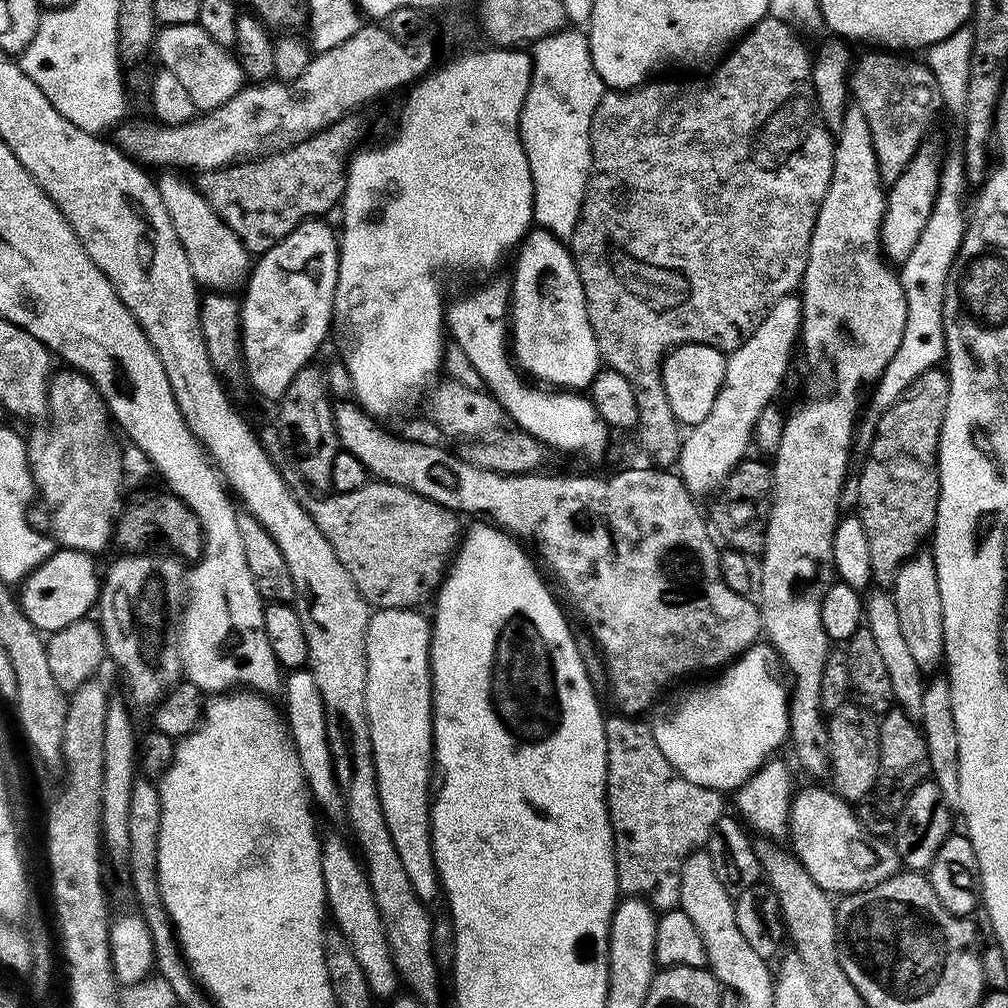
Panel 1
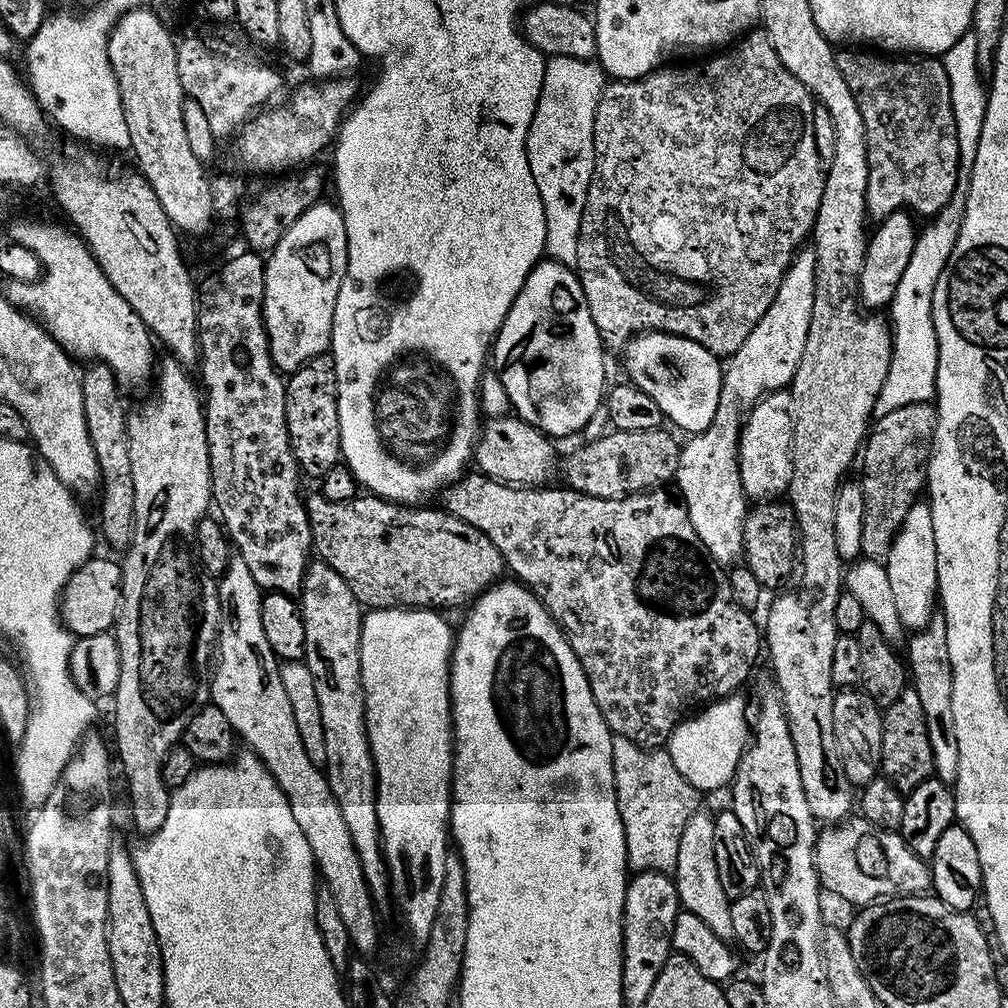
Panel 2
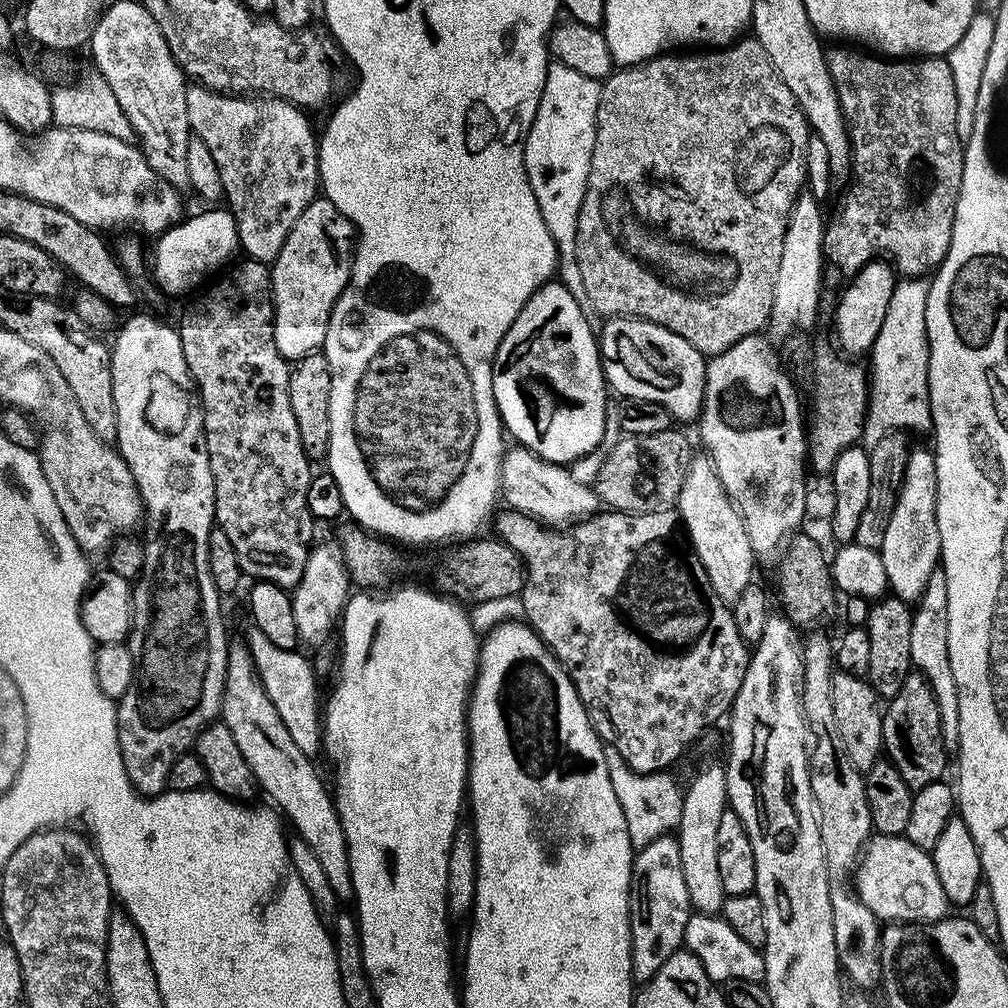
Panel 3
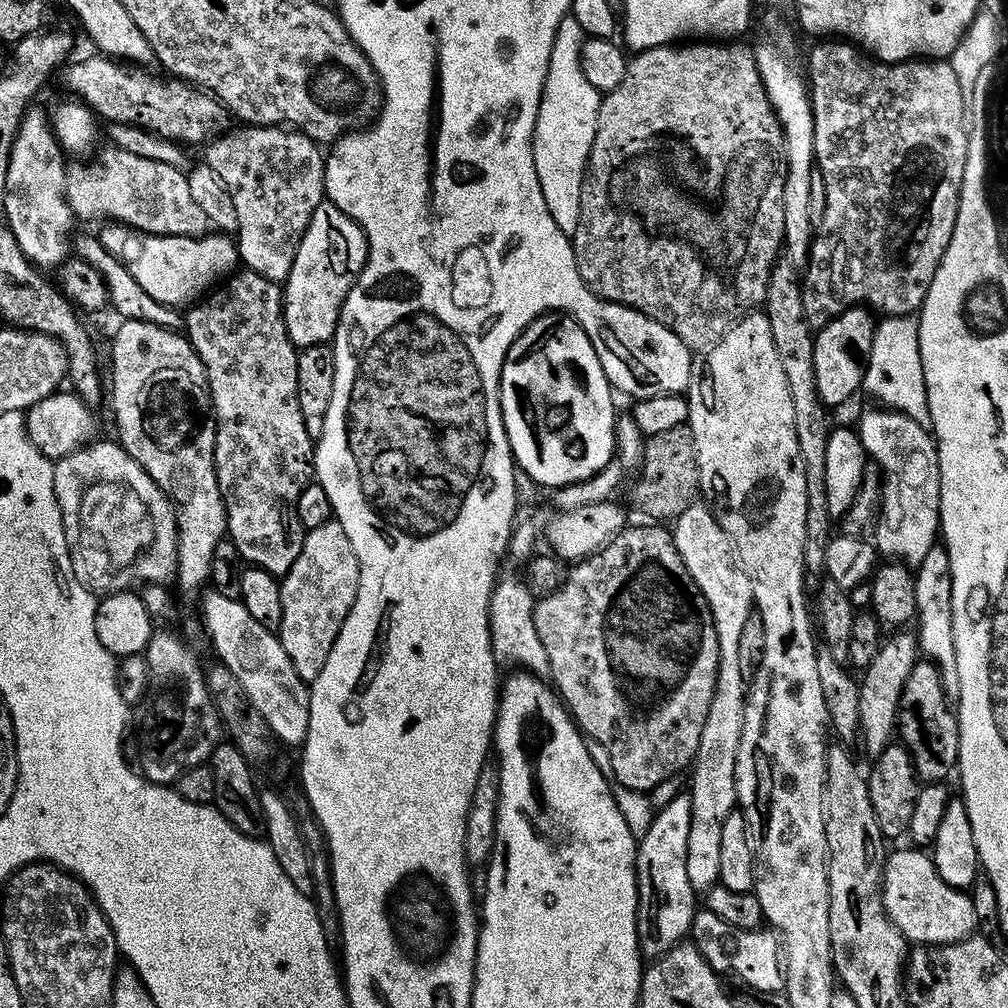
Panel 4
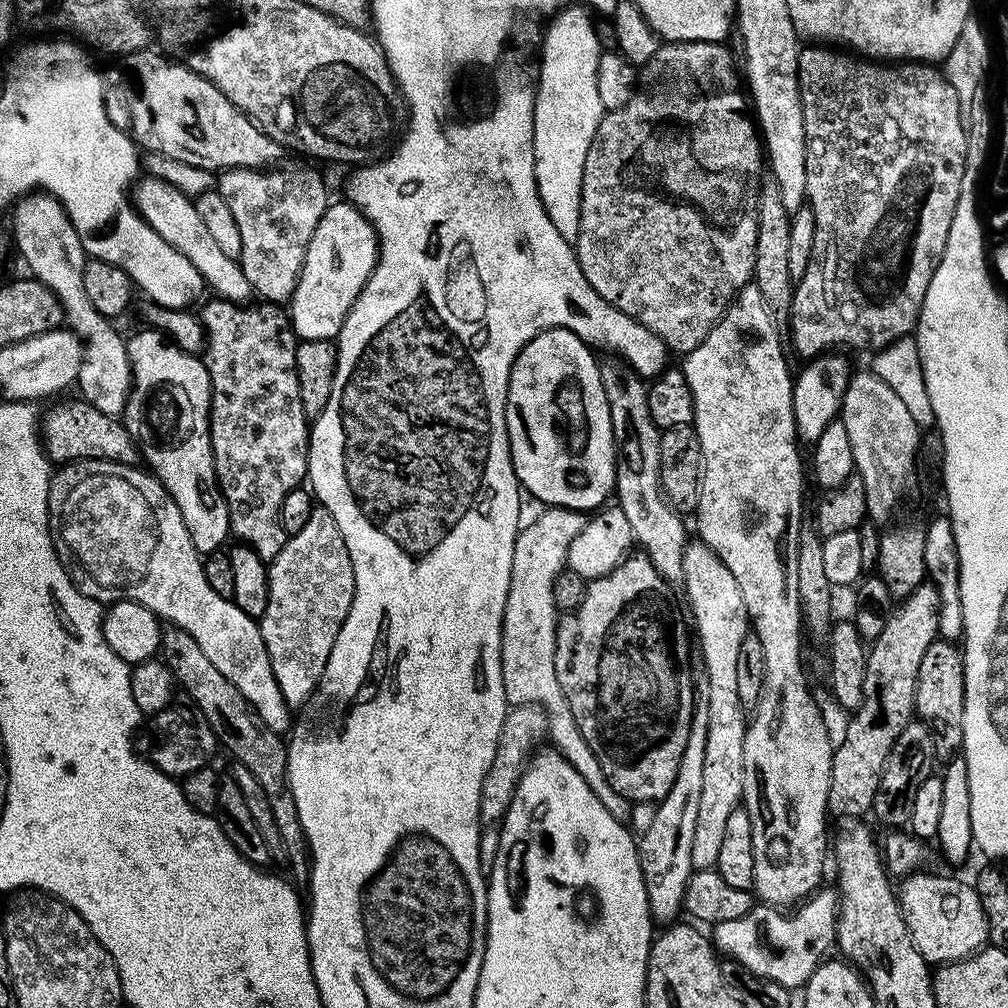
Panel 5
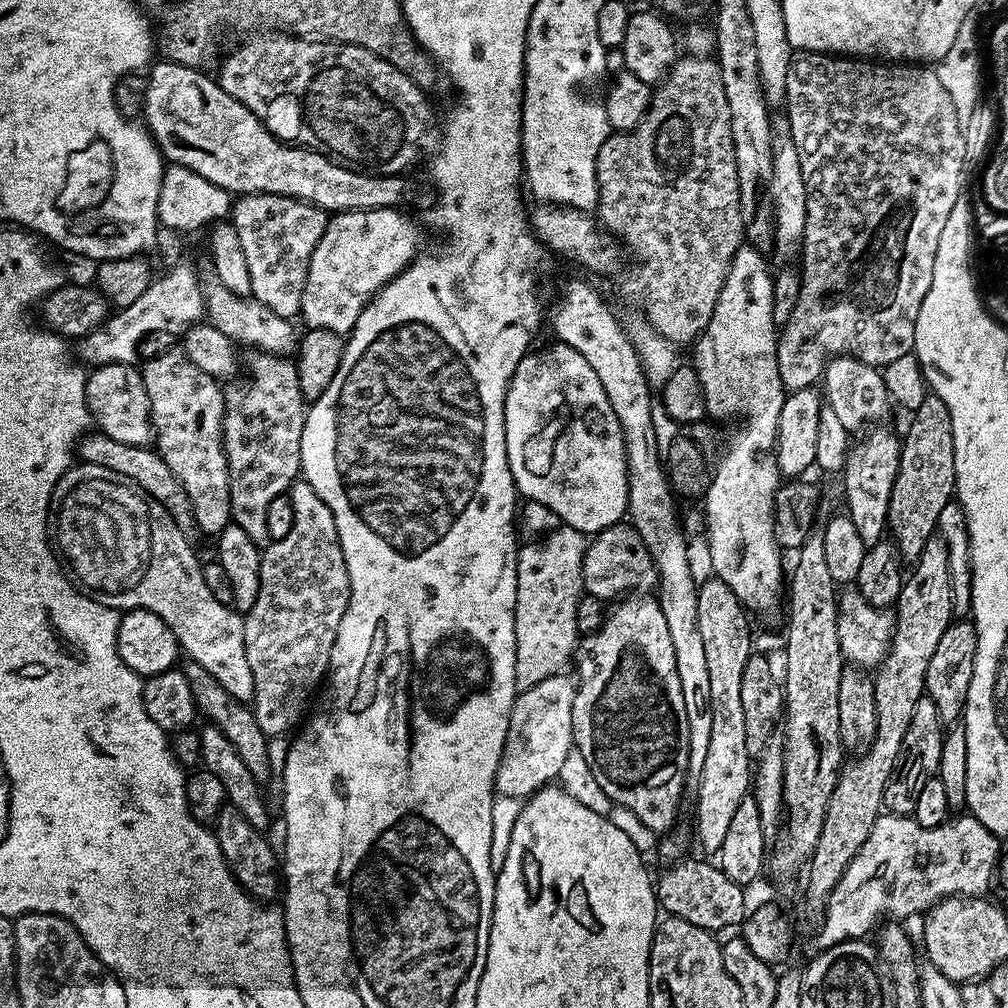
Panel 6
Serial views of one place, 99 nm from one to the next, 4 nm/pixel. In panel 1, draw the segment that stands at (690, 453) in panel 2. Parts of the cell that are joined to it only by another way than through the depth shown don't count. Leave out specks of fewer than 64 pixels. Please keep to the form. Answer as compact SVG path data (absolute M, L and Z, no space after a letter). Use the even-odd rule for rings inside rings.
M799 295L783 296L764 315L758 330L742 346L727 353L724 384L714 398L714 406L710 406L710 414L687 429L680 445L678 475L693 497L723 489L728 475L749 455L748 444L750 448L758 418L775 401L772 399L792 364L792 347L797 347L803 320Z

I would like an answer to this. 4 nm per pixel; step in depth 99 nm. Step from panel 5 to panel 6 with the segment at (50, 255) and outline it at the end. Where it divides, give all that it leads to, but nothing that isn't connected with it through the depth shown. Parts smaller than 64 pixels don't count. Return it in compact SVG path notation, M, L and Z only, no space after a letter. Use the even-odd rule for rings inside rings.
M101 364L93 367L87 377L86 402L95 427L114 438L114 442L126 442L126 446L151 445L154 440L152 411L141 369L131 364Z

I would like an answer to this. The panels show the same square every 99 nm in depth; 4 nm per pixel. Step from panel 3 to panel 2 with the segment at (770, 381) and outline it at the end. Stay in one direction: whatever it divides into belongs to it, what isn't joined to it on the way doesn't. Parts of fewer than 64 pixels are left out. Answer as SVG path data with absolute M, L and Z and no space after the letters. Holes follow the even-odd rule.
M788 390L769 392L763 400L757 400L745 415L744 427L740 429L740 477L744 487L745 497L748 498L780 498L788 491L788 483L792 477L792 393Z

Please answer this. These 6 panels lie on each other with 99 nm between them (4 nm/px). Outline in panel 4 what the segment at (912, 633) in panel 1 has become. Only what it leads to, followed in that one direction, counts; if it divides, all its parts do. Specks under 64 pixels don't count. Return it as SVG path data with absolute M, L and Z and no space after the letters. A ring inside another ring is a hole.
M872 406L869 412L861 414L858 431L869 461L874 462L883 476L880 517L874 533L874 547L881 557L889 561L909 566L918 565L922 562L922 558L926 558L930 546L937 544L940 536L940 463L935 439L931 431L918 426L914 418L906 418L906 414L881 410L876 406Z

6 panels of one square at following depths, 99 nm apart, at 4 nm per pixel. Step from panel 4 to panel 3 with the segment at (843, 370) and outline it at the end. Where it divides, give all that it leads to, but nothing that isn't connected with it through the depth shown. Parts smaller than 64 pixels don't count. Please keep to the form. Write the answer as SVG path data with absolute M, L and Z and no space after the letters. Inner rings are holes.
M877 258L870 261L862 270L858 270L855 276L847 281L844 293L836 304L836 341L835 347L845 357L860 358L863 354L871 353L874 342L878 338L878 330L882 330L882 322L886 322L886 310L890 307L890 294L894 294L898 283L898 273L887 259Z

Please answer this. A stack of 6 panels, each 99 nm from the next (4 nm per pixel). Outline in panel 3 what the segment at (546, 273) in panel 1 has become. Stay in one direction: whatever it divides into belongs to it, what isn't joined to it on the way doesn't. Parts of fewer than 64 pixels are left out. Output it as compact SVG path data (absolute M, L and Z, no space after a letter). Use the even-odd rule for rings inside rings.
M556 283L541 284L534 295L522 306L522 310L518 314L518 318L514 318L510 330L506 330L506 334L496 351L496 358L492 362L492 393L496 400L496 408L499 411L501 423L509 437L524 445L525 448L530 449L531 452L538 454L543 460L566 466L571 464L570 462L574 462L586 455L587 452L594 451L599 446L600 439L604 436L604 415L608 412L608 396L610 397L610 392L604 379L598 336L594 328L592 332L591 326L588 325L588 318L584 312L585 305L581 303L578 296L578 301L576 301L575 294L566 285Z

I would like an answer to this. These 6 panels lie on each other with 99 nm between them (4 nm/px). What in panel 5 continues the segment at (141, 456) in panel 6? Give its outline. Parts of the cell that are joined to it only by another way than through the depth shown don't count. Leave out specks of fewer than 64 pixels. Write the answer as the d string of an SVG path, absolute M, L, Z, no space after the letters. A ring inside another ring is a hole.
M82 398L56 404L48 413L43 413L38 431L42 437L44 451L53 465L63 466L74 460L109 460L119 464L135 465L138 449L132 435L124 429L119 419L102 414Z

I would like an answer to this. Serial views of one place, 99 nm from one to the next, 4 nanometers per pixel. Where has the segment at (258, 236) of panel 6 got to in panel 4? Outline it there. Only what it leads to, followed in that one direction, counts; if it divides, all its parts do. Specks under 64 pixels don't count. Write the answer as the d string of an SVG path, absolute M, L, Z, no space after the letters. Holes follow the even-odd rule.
M288 126L236 127L240 128L229 127L207 141L202 160L230 190L238 213L234 236L239 263L247 271L262 274L262 278L283 282L288 279L290 266L294 266L300 235L314 210L325 203L326 156L321 145L305 132Z

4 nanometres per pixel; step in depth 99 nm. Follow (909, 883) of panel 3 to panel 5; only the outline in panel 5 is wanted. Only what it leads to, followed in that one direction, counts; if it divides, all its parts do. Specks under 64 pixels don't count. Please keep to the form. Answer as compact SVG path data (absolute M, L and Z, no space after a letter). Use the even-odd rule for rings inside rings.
M917 870L903 877L898 888L900 909L904 921L912 931L912 941L922 958L932 966L953 964L980 951L989 943L988 923L978 902L978 894L971 883L963 884L952 876L935 876Z

